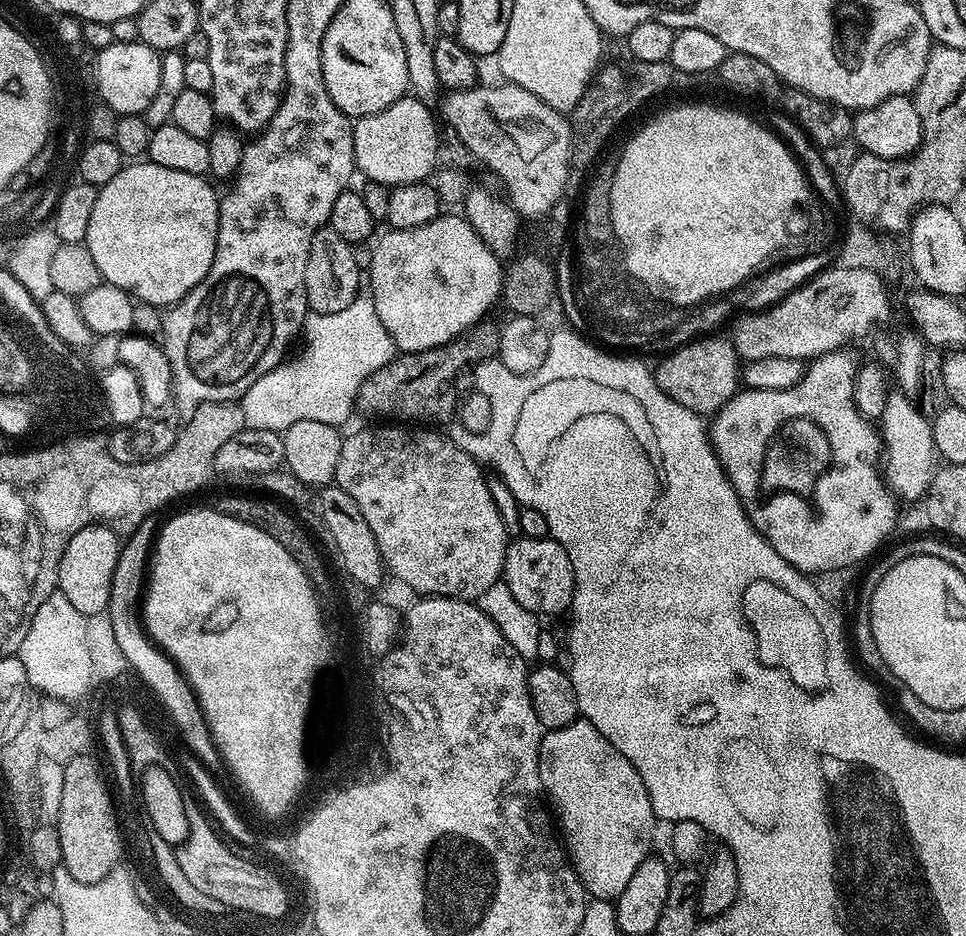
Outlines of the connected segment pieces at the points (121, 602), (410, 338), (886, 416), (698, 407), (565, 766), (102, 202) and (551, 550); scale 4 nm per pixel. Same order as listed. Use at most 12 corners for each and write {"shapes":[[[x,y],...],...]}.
{"shapes":[[[157,529],[127,537],[110,613],[121,657],[167,700],[193,753],[217,777],[226,754],[200,690],[153,632]],[[463,215],[375,237],[370,299],[401,353],[461,339],[505,273]],[[894,392],[880,417],[886,476],[921,497],[936,458],[929,419]],[[702,335],[655,365],[657,386],[714,414],[741,383],[731,339]],[[589,720],[541,735],[538,774],[592,900],[653,851],[650,794]],[[132,162],[99,185],[101,277],[171,306],[214,262],[218,192]],[[517,535],[502,580],[526,610],[567,613],[576,590],[566,550]]]}

